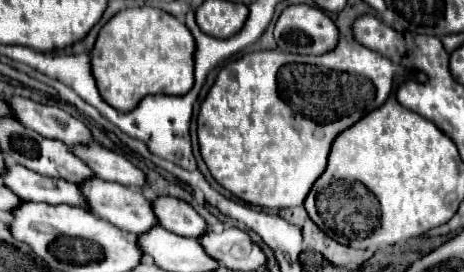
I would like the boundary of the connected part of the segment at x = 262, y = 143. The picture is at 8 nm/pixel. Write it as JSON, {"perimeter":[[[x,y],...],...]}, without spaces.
{"perimeter":[[[340,38],[334,50],[322,56],[302,56],[280,50],[244,54],[222,66],[214,86],[200,104],[200,156],[214,180],[248,204],[264,208],[302,206],[314,178],[326,170],[326,158],[334,138],[374,108],[380,108],[392,92],[394,76],[402,74],[404,68],[392,64],[386,56],[344,38]]]}

